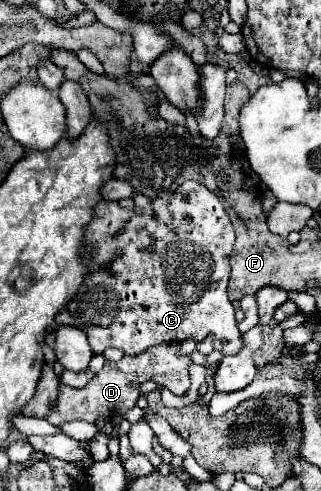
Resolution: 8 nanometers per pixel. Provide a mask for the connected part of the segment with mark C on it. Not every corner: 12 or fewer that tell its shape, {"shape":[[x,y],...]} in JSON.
{"shape":[[198,181],[174,219],[100,201],[68,311],[94,353],[236,355],[234,227]]}

